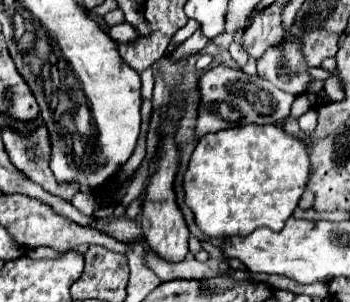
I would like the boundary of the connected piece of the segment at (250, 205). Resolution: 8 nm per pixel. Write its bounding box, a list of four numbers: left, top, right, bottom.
[184,126,308,238]

